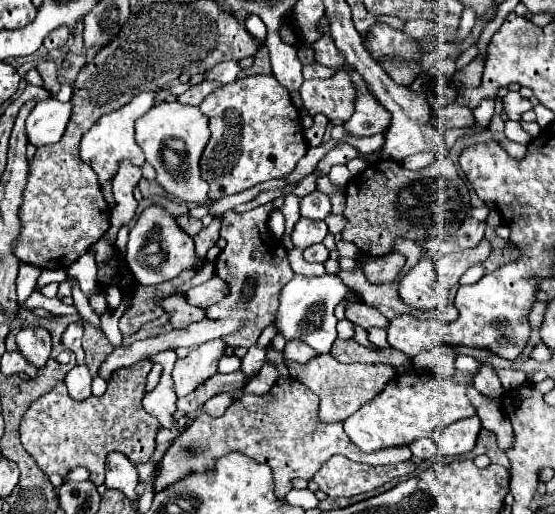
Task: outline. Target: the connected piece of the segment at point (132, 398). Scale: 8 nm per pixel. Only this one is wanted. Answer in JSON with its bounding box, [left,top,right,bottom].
[19,362,159,486]

